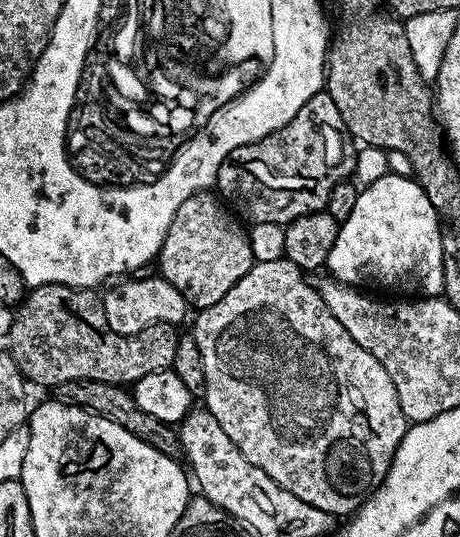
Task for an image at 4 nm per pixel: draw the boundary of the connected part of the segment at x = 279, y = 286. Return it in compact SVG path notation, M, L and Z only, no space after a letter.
M284 259L279 261L258 261L211 307L200 310L193 321L191 334L198 345L199 353L202 355L203 371L206 373L206 395L203 400L204 408L209 410L211 415L227 431L227 439L239 446L241 453L252 465L259 467L259 471L267 471L279 487L291 491L291 495L299 495L303 503L311 503L311 507L319 507L319 511L327 511L334 515L352 515L364 505L368 497L377 492L377 488L385 481L387 471L395 459L395 451L403 439L407 422L403 415L403 407L399 407L399 395L395 391L395 383L391 383L391 375L383 371L383 363L371 355L351 335L347 335L347 327L331 315L327 303L323 303L320 292L313 289L305 282L306 274L295 263Z

